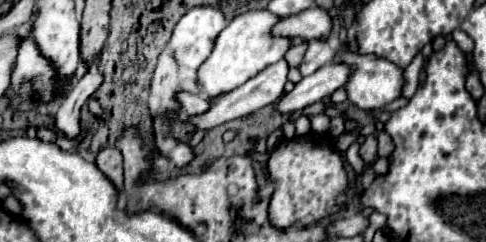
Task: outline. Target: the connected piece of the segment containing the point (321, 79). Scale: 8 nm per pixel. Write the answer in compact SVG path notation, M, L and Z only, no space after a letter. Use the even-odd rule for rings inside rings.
M326 64L314 74L302 78L292 92L284 94L276 106L278 114L292 114L320 102L326 96L332 96L338 88L346 84L350 68L346 64Z

